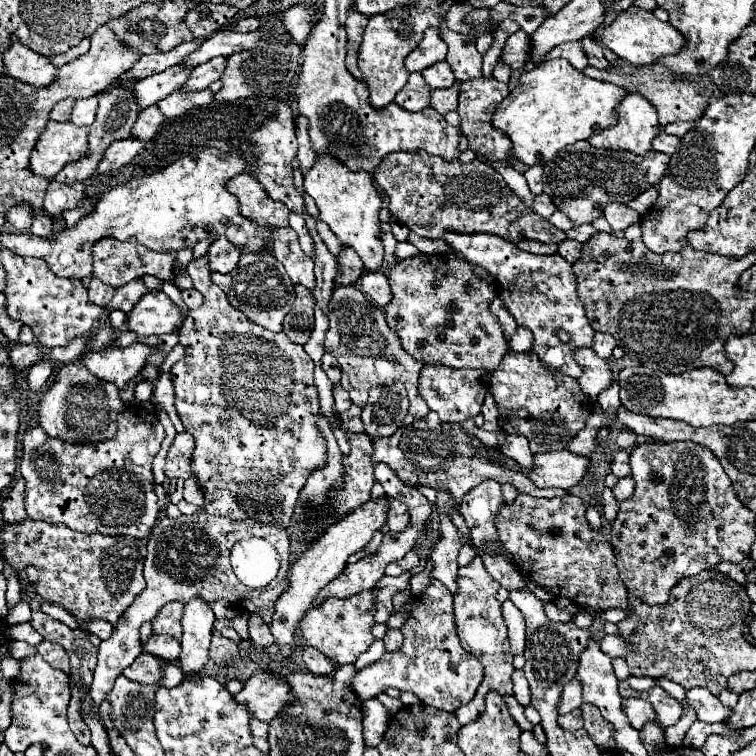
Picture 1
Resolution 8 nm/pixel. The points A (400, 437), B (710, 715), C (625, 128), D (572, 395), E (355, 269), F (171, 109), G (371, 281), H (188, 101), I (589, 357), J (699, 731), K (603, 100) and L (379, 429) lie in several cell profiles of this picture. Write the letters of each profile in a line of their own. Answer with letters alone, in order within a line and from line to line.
A
B
C
D
E
F H
G
I
J
K
L

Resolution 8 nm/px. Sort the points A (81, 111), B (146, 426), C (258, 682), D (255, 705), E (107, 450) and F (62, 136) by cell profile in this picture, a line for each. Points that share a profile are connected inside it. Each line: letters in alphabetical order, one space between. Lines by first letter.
A
B E
C D
F

